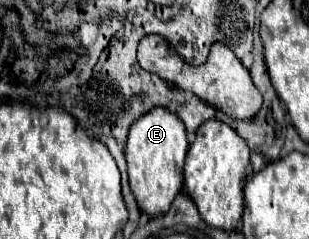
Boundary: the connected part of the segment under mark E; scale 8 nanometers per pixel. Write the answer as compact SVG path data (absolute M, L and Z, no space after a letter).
M165 107L151 109L131 125L125 145L125 157L129 165L127 171L129 171L131 191L143 213L157 217L163 215L163 211L169 211L173 199L183 187L183 161L187 149L189 141L185 125L175 113L171 113Z

